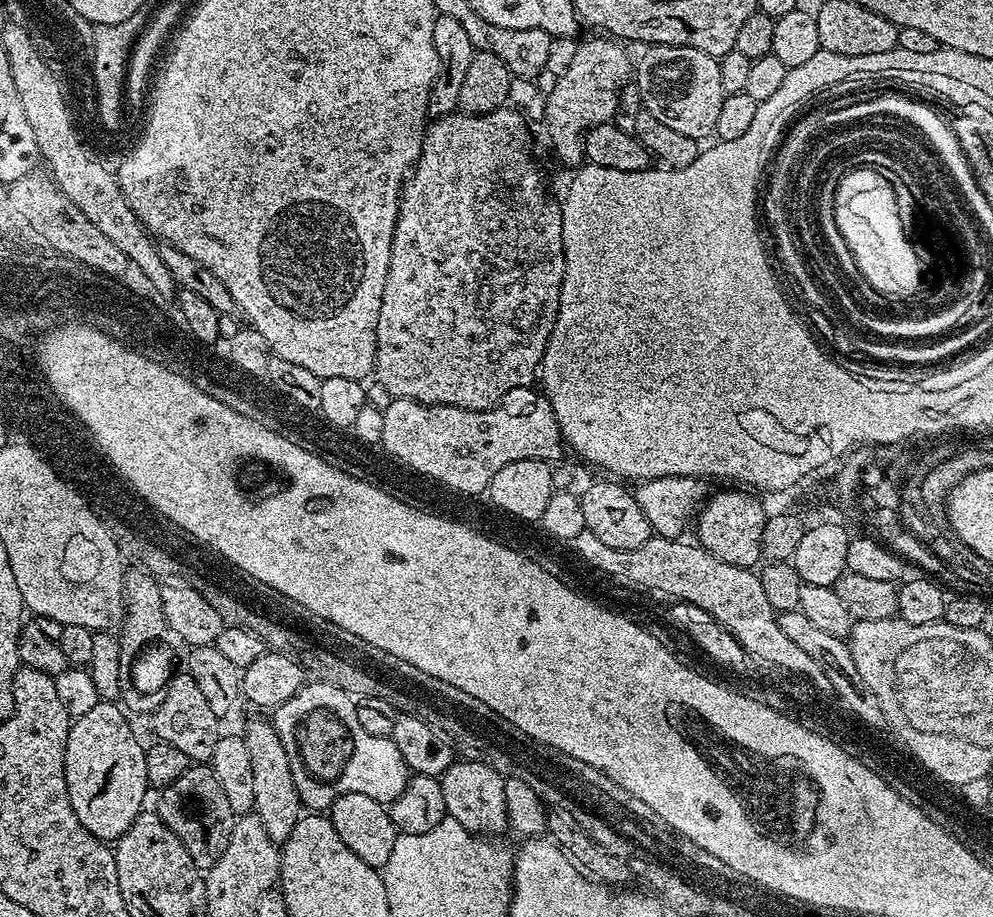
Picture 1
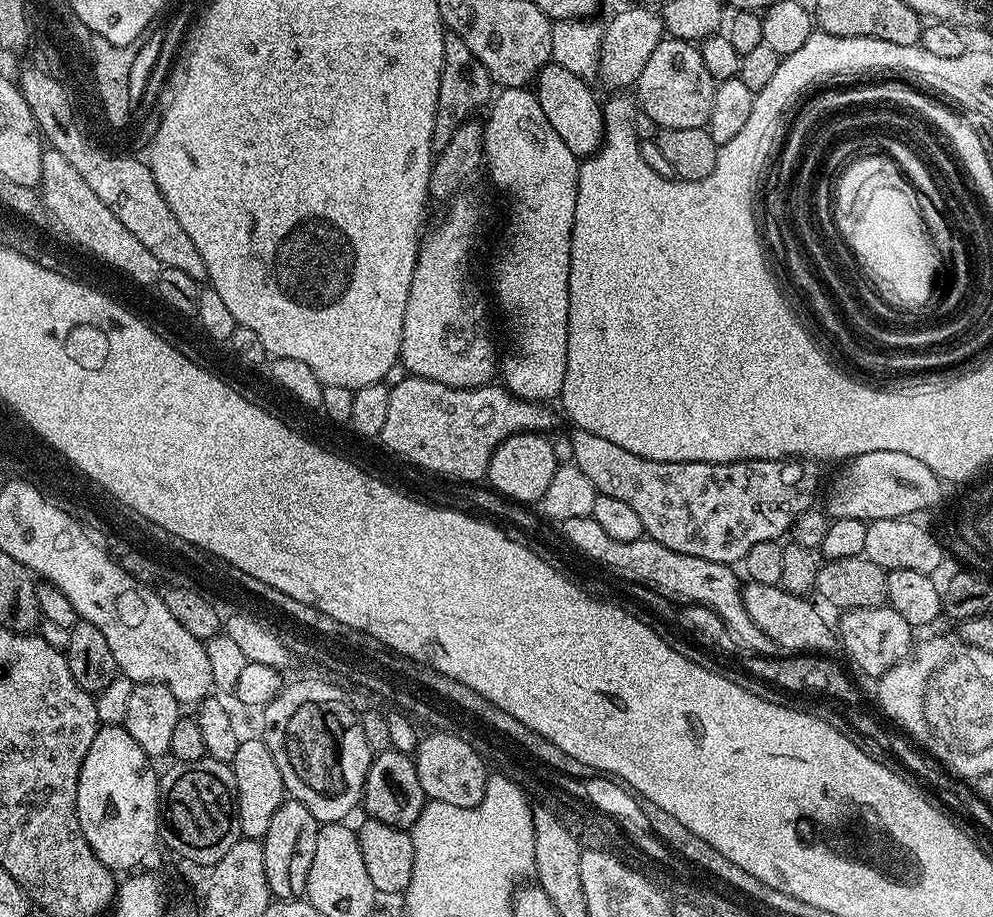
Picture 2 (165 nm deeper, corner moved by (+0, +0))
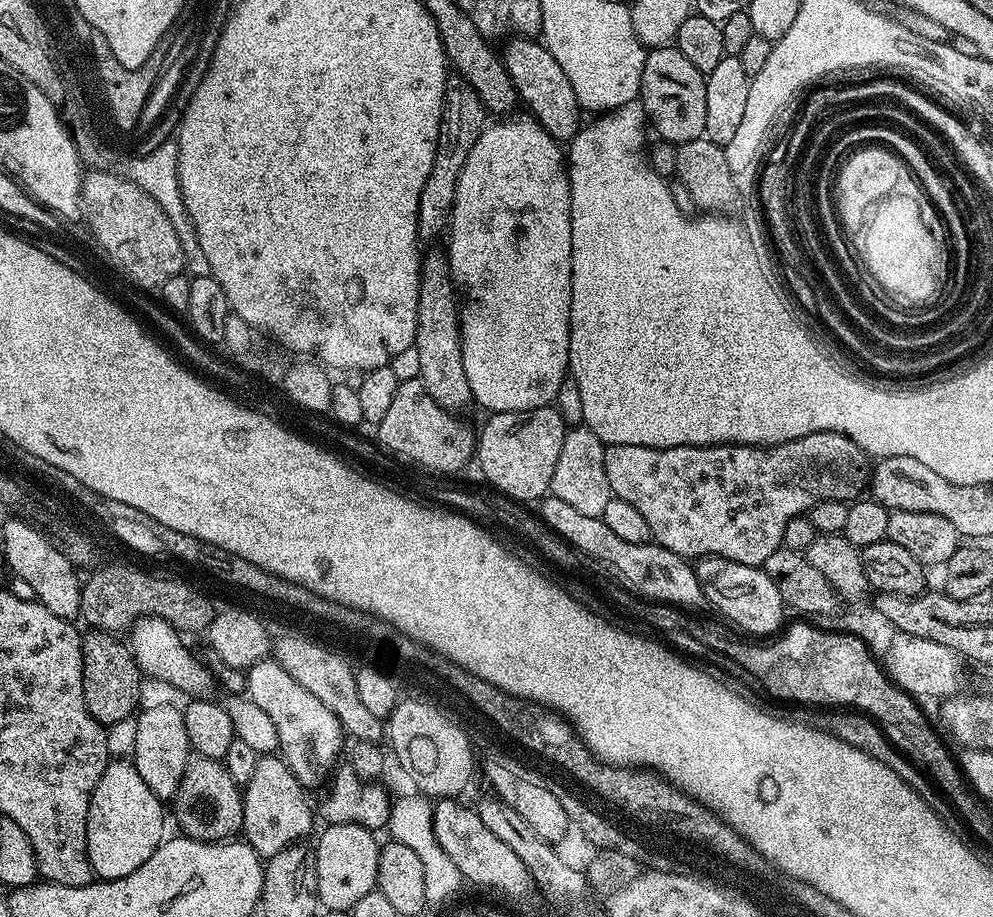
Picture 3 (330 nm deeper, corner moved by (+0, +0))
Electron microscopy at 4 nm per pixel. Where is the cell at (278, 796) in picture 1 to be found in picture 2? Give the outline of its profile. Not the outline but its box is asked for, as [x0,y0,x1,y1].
[262,799,320,900]

